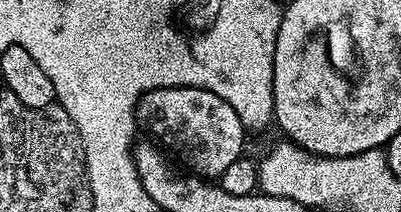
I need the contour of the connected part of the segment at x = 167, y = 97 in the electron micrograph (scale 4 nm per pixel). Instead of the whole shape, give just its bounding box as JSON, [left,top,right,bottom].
[136,89,246,179]

